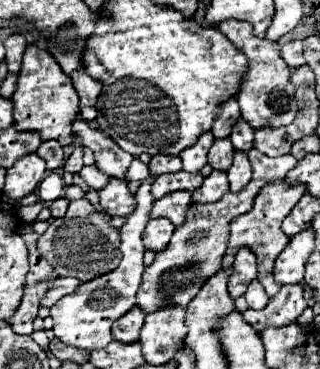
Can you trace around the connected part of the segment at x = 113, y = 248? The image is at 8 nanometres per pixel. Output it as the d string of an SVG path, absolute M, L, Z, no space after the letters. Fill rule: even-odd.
M86 198L74 200L66 216L50 222L48 230L38 238L38 252L50 262L58 276L74 276L82 282L114 270L122 258L118 250L118 228L110 224L108 214L96 212ZM80 202L86 202L86 206L80 206Z

